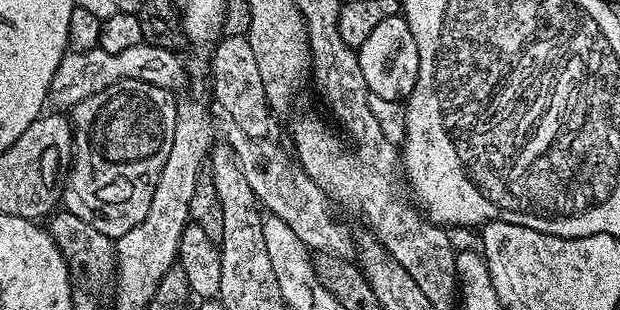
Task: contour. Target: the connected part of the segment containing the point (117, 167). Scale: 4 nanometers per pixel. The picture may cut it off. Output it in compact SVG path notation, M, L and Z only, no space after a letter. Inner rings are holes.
M118 81L118 85L110 85L110 89L102 89L102 93L94 93L94 97L86 97L86 101L71 108L74 154L64 181L63 210L74 213L74 217L82 217L86 225L94 225L98 233L113 241L122 233L130 233L134 225L144 220L154 198L162 165L166 165L170 145L174 145L178 103L172 99L175 98L169 92L142 81Z

